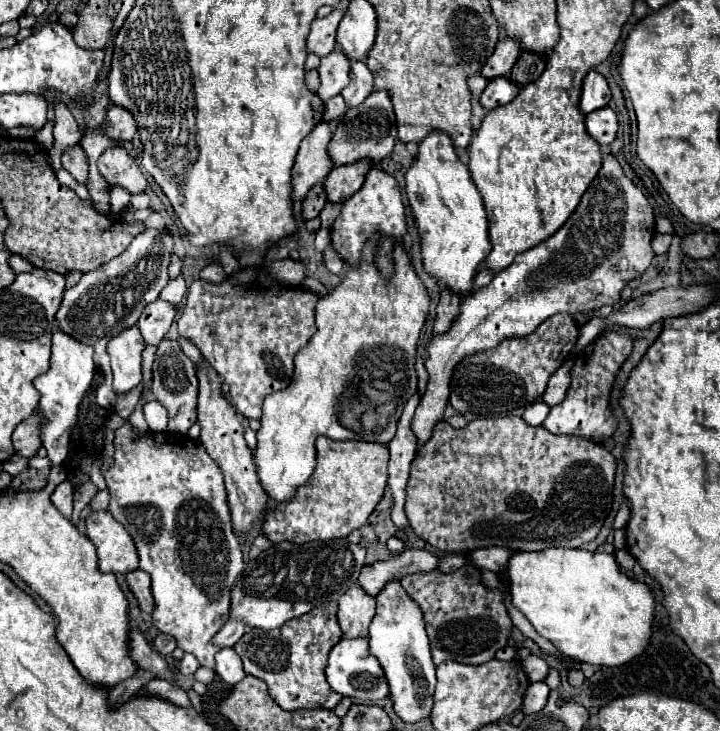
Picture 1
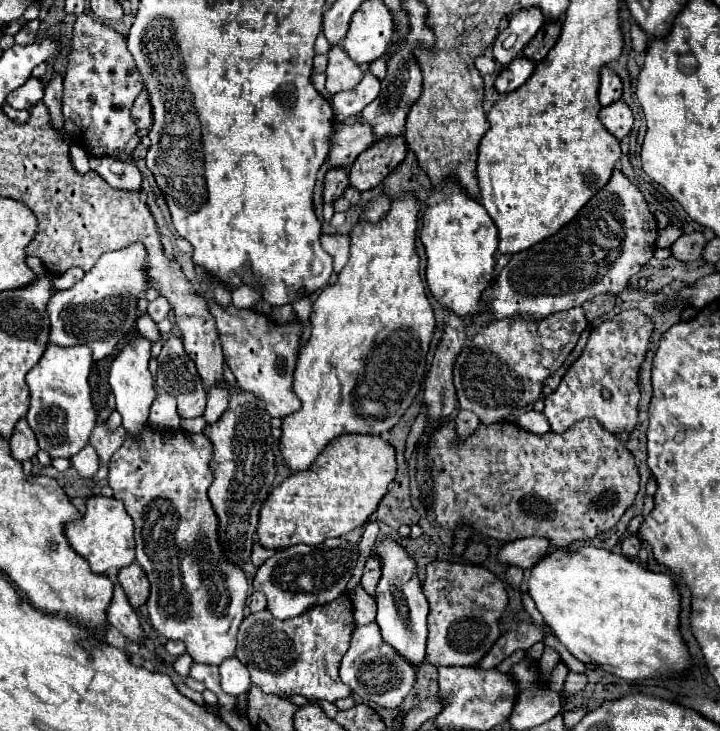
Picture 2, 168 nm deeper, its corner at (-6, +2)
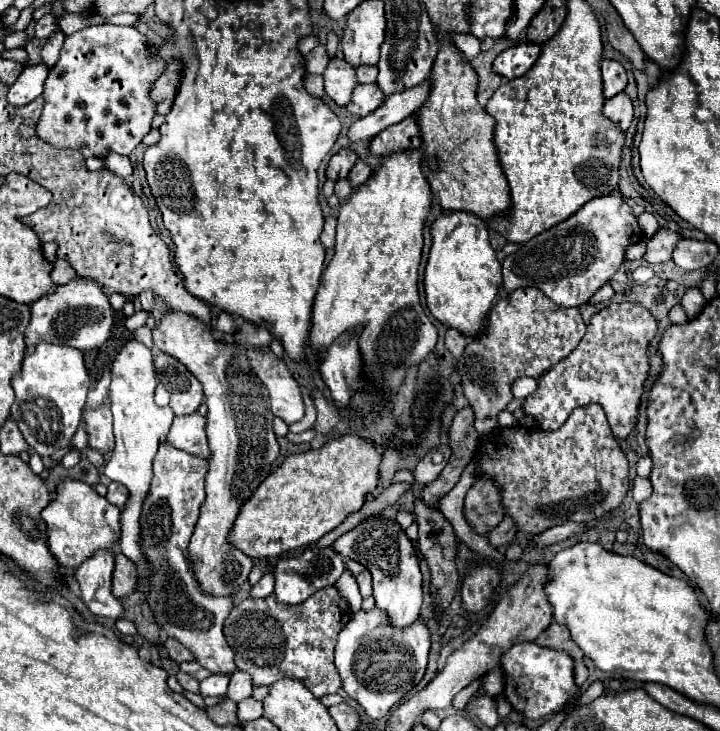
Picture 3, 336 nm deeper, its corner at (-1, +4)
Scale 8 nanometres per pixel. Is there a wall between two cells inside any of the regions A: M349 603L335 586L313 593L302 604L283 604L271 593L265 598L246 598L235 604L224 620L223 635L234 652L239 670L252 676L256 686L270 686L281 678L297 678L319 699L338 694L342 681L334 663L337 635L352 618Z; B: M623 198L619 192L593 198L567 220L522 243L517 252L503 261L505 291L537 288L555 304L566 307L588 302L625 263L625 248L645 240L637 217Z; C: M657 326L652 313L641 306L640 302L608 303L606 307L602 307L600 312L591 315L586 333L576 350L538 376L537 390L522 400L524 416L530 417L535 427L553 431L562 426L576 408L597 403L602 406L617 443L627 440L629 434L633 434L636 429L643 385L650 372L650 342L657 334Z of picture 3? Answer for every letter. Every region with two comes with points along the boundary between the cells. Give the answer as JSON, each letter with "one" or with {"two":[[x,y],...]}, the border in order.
{"A":"one","B":"one","C":"one"}

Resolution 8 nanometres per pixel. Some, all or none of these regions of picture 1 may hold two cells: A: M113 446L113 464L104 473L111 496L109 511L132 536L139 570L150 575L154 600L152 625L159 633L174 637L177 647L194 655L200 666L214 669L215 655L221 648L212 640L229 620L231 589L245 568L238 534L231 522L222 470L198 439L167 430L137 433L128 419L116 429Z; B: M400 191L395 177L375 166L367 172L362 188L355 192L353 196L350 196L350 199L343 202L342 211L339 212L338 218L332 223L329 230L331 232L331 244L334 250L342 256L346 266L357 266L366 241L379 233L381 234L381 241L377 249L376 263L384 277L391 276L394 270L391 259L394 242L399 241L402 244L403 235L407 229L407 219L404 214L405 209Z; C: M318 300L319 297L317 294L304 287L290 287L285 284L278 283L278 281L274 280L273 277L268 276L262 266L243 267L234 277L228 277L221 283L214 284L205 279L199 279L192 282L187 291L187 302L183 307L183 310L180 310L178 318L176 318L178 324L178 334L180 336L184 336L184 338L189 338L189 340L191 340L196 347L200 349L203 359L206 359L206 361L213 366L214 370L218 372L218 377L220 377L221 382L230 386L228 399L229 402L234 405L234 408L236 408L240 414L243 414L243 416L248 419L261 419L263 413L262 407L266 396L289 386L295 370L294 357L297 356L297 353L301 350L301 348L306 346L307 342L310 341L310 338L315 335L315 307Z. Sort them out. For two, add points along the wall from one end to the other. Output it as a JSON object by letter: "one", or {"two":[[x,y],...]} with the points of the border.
{"A":"one","B":"one","C":"one"}

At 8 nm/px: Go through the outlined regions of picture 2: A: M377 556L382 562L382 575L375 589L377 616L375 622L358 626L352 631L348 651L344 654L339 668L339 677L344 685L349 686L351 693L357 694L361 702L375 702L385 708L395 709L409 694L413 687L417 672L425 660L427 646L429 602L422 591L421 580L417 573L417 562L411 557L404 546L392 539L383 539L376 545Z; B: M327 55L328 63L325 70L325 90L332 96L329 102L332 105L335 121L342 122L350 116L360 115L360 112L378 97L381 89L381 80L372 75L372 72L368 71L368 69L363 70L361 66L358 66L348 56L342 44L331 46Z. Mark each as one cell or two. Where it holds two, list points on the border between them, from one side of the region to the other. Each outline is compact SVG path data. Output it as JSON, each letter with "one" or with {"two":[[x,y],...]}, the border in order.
{"A":{"two":[[375,622],[379,628],[380,637],[402,656],[416,673]]},"B":{"two":[[364,70],[359,82],[354,87],[342,90],[332,96]]}}

